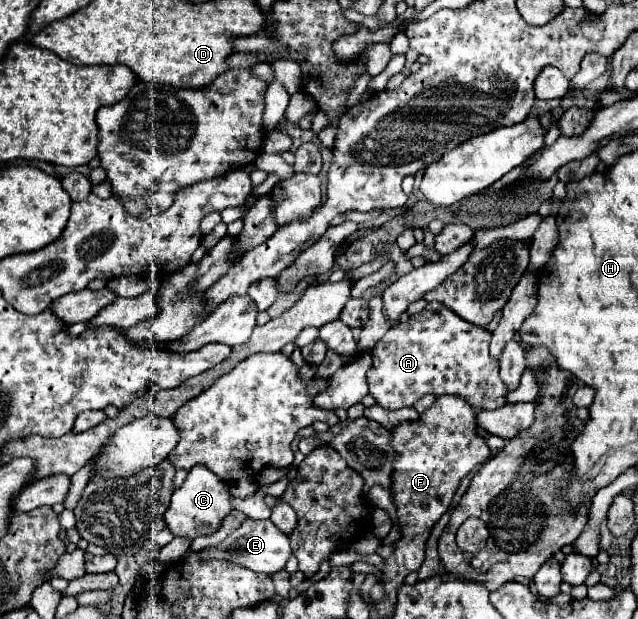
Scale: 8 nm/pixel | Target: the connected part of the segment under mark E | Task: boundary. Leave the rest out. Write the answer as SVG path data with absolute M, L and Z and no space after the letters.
M245 519L239 529L229 533L221 543L217 543L213 547L205 547L203 551L199 551L199 555L205 561L209 561L209 559L229 559L229 561L233 561L241 567L247 567L255 573L273 575L273 573L285 569L285 563L291 557L291 547L289 547L289 537L285 533L281 533L269 519L267 521Z

